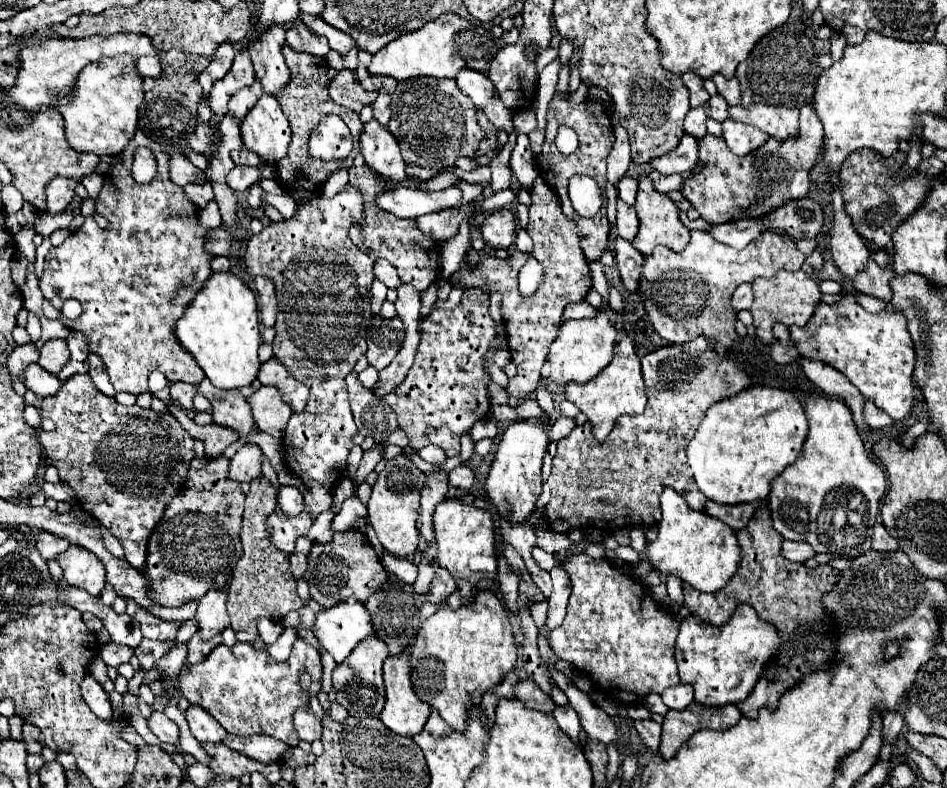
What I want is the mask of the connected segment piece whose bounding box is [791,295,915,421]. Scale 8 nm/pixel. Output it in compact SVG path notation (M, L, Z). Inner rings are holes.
M845 295L835 305L819 303L805 327L791 327L791 341L803 359L823 361L843 373L865 399L873 401L877 409L885 411L893 421L901 421L911 413L915 403L915 349L899 311L885 309L873 315L857 305L853 295Z

